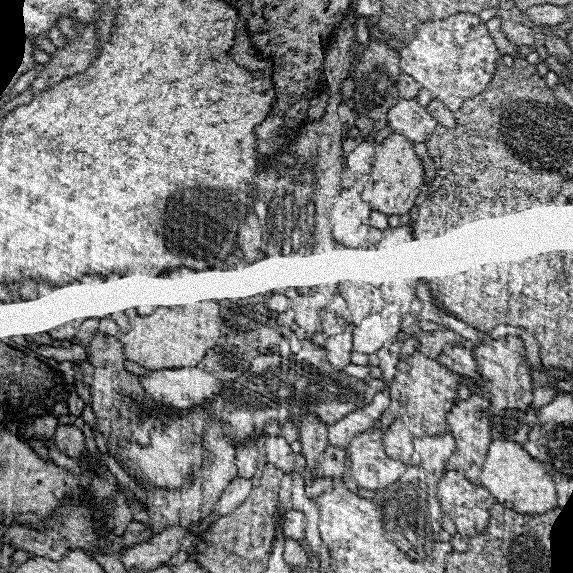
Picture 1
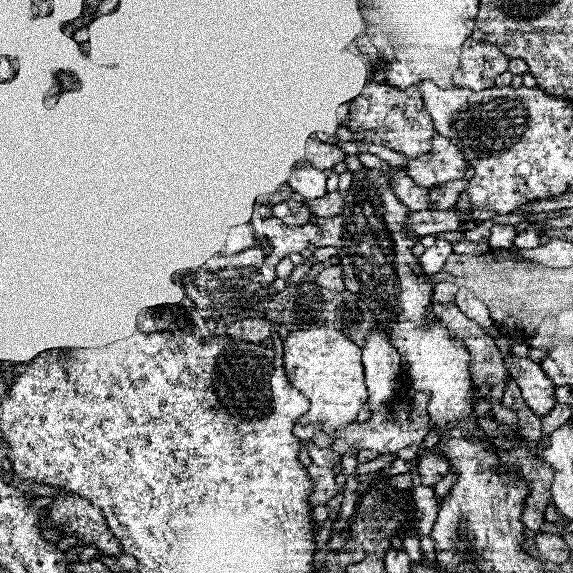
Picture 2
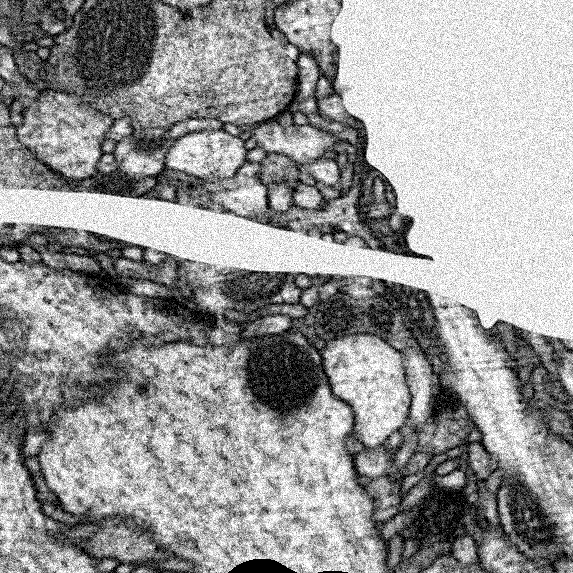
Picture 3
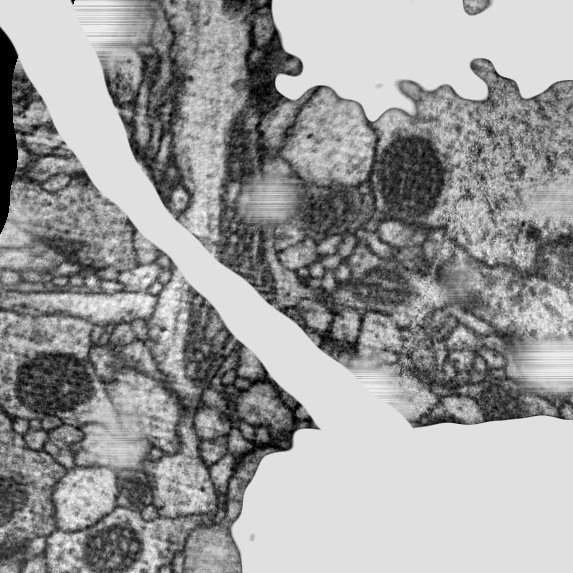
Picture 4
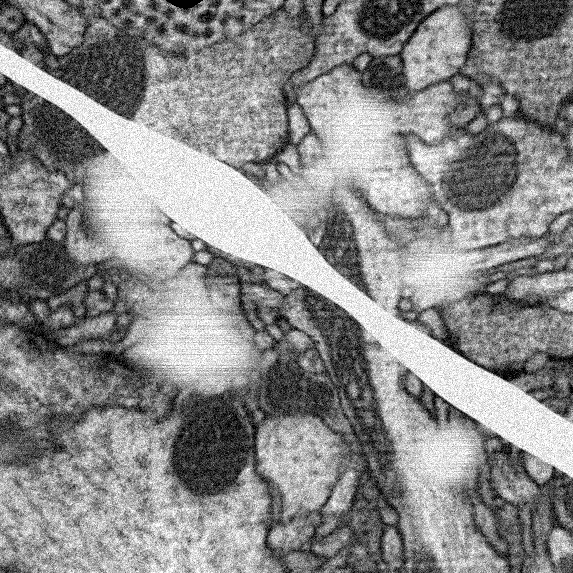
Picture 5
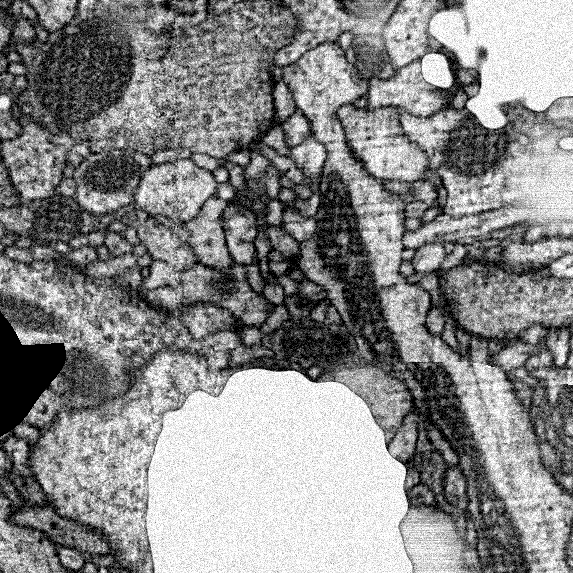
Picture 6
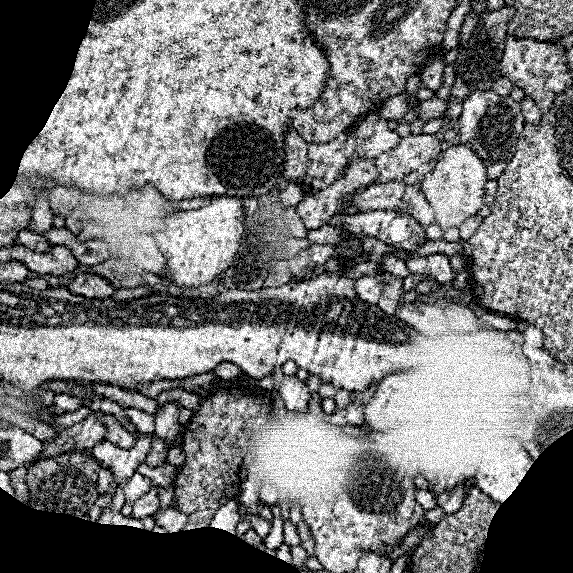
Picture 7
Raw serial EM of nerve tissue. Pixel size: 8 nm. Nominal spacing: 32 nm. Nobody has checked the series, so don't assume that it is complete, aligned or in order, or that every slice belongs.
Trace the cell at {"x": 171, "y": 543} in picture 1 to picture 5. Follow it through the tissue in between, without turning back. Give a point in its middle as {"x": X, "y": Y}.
{"x": 510, "y": 482}

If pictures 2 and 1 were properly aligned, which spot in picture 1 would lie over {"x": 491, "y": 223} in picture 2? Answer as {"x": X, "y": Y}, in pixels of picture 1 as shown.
{"x": 309, "y": 513}

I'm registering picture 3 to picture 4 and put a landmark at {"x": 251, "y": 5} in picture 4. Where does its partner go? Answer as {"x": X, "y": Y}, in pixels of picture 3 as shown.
{"x": 497, "y": 475}

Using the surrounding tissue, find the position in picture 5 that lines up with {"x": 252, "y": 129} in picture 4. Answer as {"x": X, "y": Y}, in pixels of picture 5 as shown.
{"x": 370, "y": 455}

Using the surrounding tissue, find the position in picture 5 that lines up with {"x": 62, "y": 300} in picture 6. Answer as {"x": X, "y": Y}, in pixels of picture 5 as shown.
{"x": 30, "y": 371}

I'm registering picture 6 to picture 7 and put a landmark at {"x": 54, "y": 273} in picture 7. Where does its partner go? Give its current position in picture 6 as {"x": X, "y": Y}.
{"x": 457, "y": 526}

